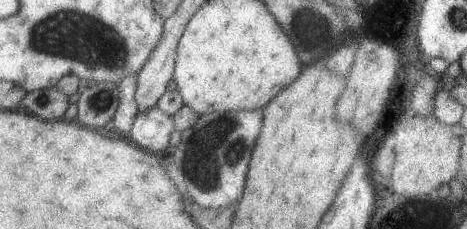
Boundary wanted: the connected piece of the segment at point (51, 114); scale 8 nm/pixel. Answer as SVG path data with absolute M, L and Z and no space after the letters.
M57 86L29 92L23 109L45 120L59 120L66 117L70 105L70 96Z

